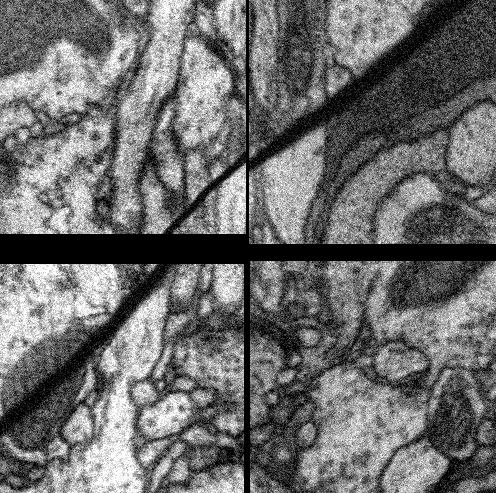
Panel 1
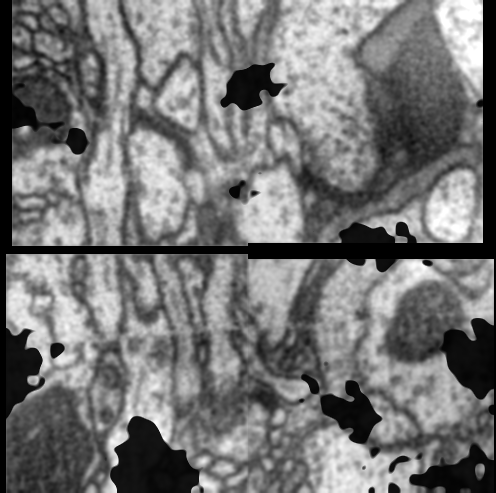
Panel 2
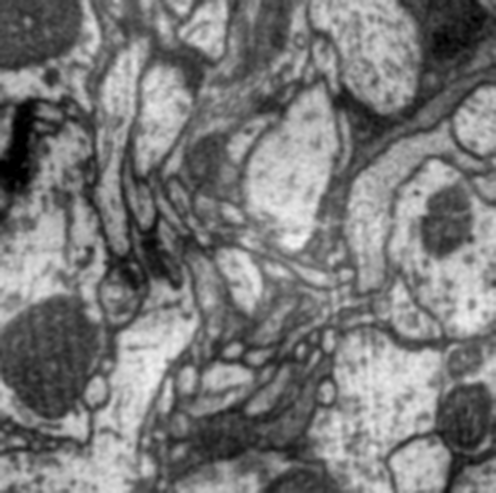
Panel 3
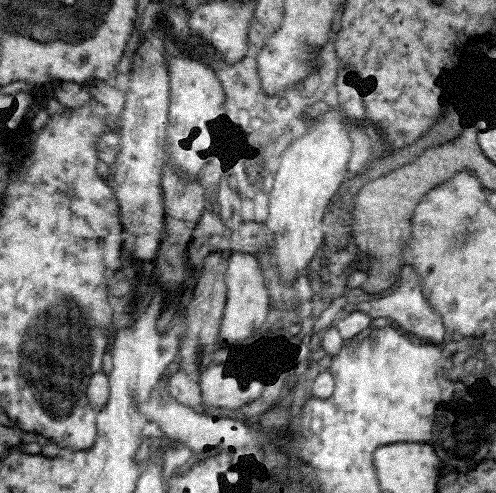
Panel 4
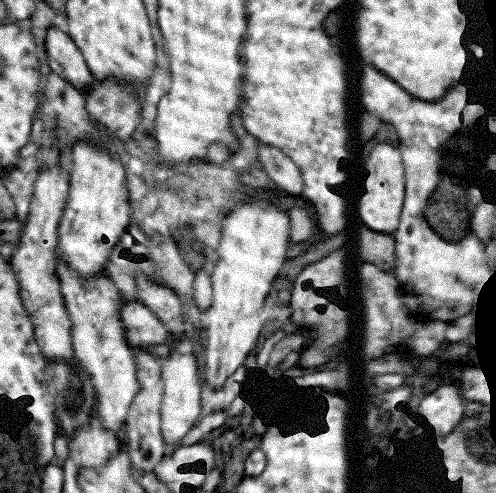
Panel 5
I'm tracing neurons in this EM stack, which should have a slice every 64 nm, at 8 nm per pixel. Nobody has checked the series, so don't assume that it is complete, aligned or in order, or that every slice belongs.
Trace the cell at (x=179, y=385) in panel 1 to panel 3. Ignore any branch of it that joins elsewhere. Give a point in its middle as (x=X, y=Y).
(x=235, y=351)

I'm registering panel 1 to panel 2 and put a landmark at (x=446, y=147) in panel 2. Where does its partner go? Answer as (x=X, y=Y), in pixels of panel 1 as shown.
(x=474, y=74)

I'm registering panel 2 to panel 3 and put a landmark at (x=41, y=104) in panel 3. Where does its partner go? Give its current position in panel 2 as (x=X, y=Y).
(x=29, y=197)

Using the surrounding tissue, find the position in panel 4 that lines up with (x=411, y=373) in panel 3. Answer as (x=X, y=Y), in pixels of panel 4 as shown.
(x=408, y=375)

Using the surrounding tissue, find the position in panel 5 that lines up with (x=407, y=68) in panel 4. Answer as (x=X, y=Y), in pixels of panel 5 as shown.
(x=338, y=142)

